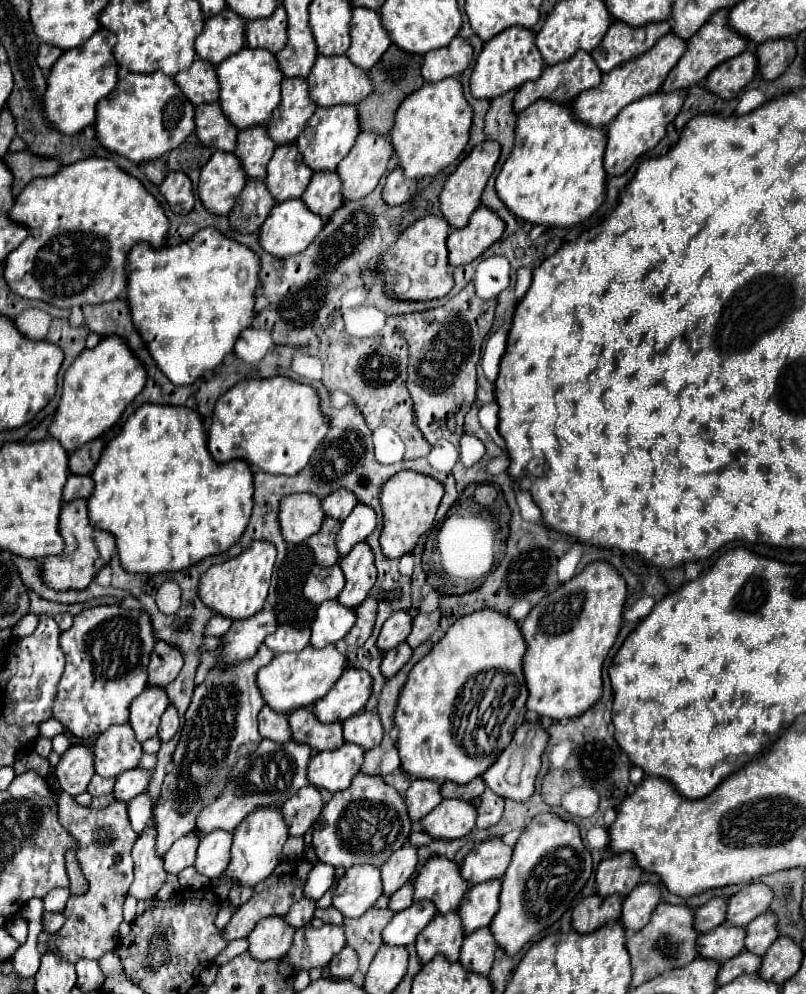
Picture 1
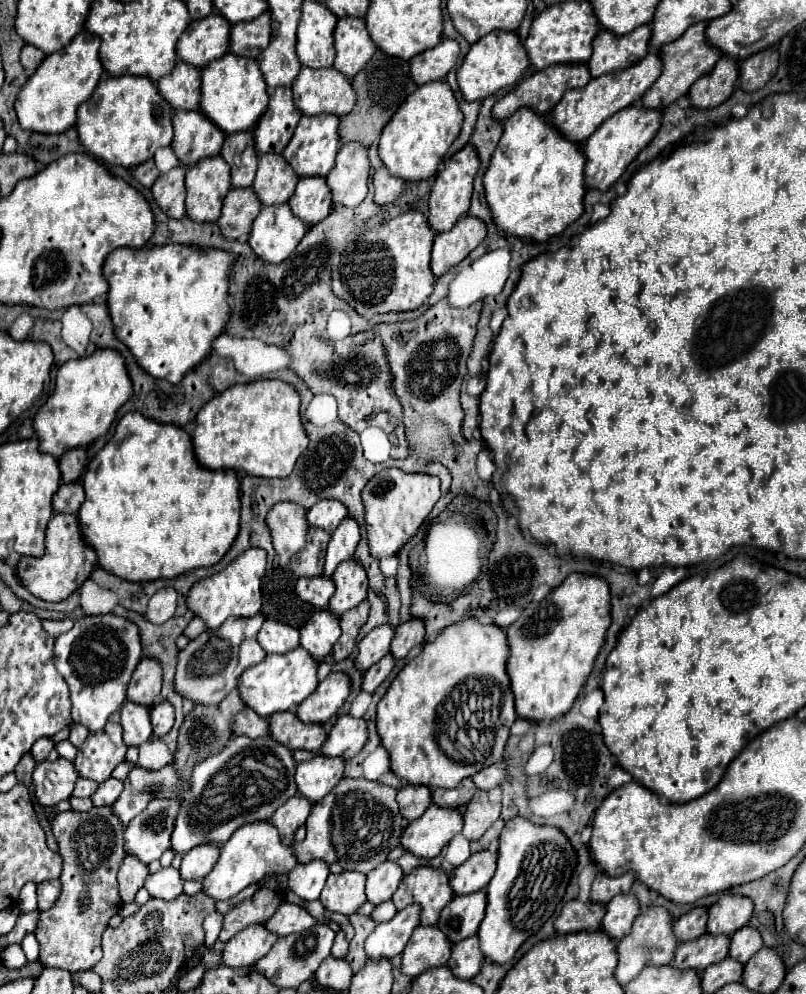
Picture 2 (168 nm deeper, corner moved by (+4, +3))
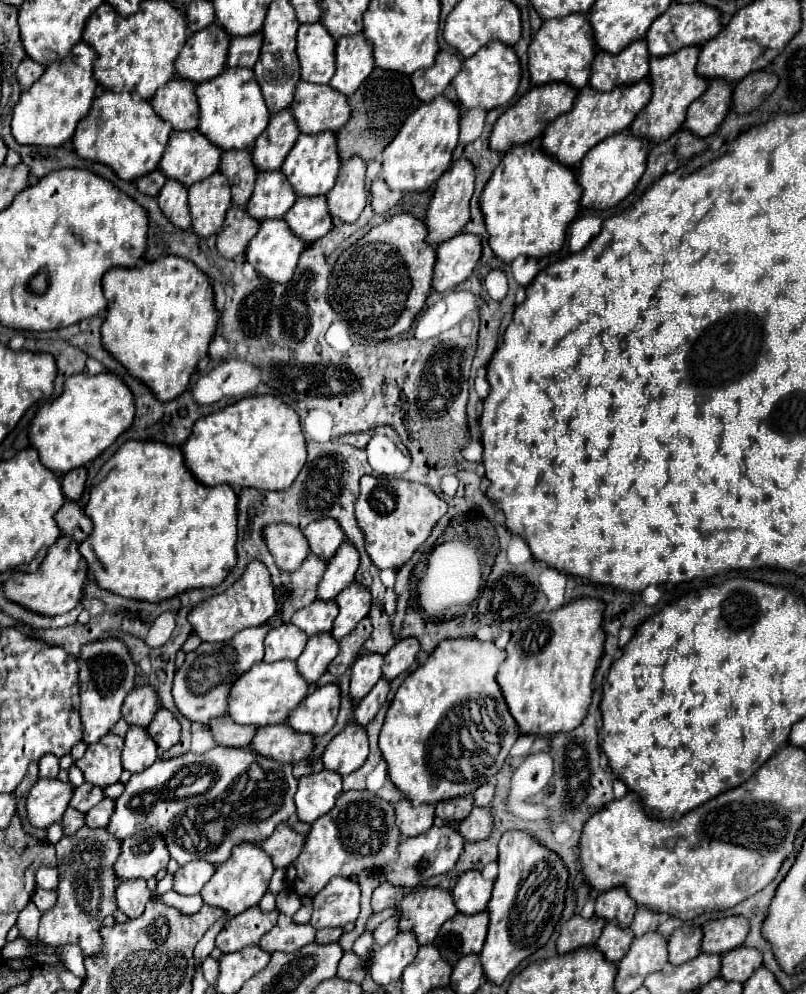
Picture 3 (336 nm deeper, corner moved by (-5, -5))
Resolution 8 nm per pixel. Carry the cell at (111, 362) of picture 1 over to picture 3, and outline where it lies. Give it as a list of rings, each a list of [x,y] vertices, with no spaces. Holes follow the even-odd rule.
[[[83,372],[69,376],[63,394],[51,404],[39,408],[29,428],[29,442],[39,452],[43,464],[57,476],[63,476],[63,472],[95,460],[131,426],[133,416],[135,400],[127,384],[117,374],[101,372],[97,376],[89,376]]]

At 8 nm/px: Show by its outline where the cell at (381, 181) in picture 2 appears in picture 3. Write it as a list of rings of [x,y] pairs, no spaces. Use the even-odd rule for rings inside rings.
[[[375,180],[371,184],[371,194],[373,194],[373,210],[377,214],[387,214],[391,208],[395,208],[395,204],[401,200],[401,192],[391,190],[383,180]]]

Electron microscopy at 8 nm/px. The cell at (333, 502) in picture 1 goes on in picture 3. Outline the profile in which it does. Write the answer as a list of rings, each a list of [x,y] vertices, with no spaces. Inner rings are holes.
[[[321,518],[317,522],[311,522],[303,530],[303,534],[309,540],[311,552],[323,560],[329,560],[345,540],[345,532],[333,518]]]

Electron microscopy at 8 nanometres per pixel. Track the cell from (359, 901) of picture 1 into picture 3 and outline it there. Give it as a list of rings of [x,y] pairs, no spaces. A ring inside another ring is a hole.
[[[349,878],[331,880],[313,900],[313,916],[309,924],[315,930],[329,926],[345,926],[359,916],[361,888]]]

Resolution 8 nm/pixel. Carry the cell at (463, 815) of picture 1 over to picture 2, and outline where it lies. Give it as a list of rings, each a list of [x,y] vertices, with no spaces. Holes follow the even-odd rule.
[[[432,804],[422,818],[410,822],[402,834],[402,848],[418,858],[432,860],[442,848],[462,832],[462,816],[454,808]]]

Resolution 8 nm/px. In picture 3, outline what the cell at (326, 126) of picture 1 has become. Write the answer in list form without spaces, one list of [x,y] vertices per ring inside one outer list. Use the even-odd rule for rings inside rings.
[[[319,132],[315,136],[301,134],[293,150],[287,154],[287,160],[281,170],[291,182],[297,196],[319,196],[319,194],[327,194],[335,186],[339,168],[341,168],[341,160],[337,154],[335,132]]]

